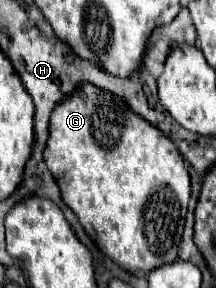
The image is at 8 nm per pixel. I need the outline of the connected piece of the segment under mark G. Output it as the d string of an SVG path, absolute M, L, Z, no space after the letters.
M82 82L52 110L50 138L44 148L44 162L52 170L62 200L74 210L82 228L98 248L124 270L150 272L178 258L182 228L190 200L190 174L178 148L156 126L136 116L116 94L90 82Z

